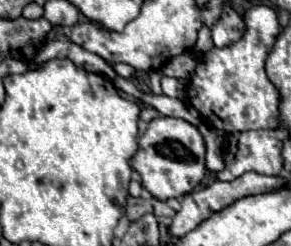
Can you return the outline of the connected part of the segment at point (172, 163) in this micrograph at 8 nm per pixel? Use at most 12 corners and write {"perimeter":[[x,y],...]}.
{"perimeter":[[179,117],[139,137],[133,169],[165,201],[205,177],[205,141]]}

